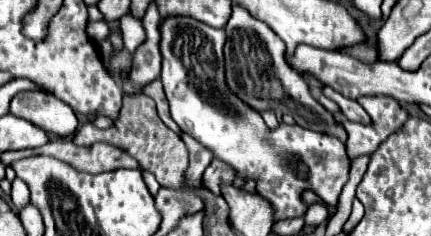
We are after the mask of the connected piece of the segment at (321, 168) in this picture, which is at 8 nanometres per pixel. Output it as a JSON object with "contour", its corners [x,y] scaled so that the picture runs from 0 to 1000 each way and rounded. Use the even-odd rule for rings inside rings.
{"contour":[[[390,68],[371,93],[371,339],[394,432],[394,483],[418,551],[445,568],[487,627],[501,669],[529,686],[557,754],[599,763],[594,814],[613,822],[613,839],[636,864],[640,932],[705,915],[710,864],[696,822],[710,797],[742,831],[761,873],[780,873],[812,720],[798,602],[780,576],[729,559],[691,525],[650,525],[640,551],[622,551],[603,475],[557,432],[557,415],[529,381],[520,339],[520,178],[520,127],[436,68]]]}

